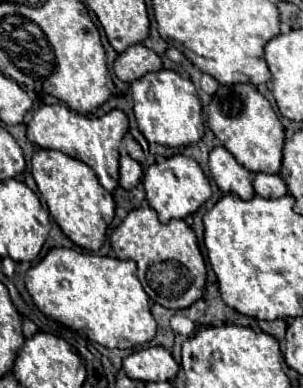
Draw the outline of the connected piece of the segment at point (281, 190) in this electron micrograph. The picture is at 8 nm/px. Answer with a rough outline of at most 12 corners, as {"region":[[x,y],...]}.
{"region":[[255,173],[253,187],[261,197],[285,197],[281,175]]}

